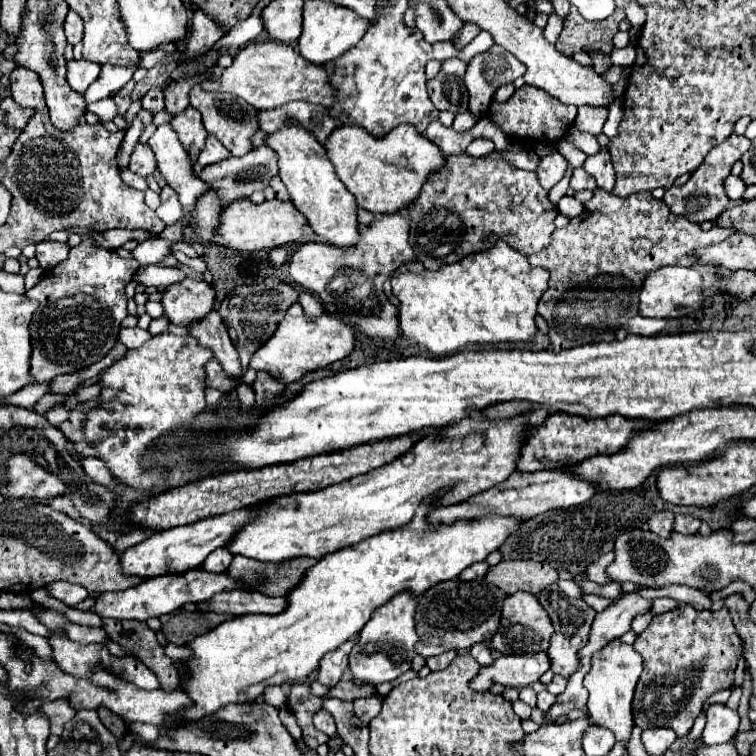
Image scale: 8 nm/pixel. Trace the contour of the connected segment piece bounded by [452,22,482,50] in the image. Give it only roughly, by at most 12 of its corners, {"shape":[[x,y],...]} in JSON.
{"shape":[[464,22],[462,30],[454,34],[452,44],[456,50],[468,46],[482,28]]}

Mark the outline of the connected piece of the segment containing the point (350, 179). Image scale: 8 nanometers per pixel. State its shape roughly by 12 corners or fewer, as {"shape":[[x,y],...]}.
{"shape":[[410,124],[338,126],[326,150],[358,206],[394,214],[446,166]]}

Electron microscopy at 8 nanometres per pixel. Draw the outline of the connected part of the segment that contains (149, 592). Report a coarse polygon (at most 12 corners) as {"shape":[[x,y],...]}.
{"shape":[[164,574],[100,594],[102,618],[148,620],[246,588],[228,574]]}

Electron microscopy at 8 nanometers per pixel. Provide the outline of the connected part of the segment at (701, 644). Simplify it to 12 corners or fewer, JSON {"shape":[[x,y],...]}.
{"shape":[[678,604],[636,636],[636,726],[686,736],[732,686],[726,608]]}

